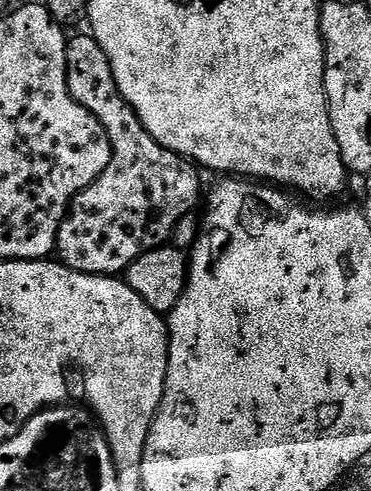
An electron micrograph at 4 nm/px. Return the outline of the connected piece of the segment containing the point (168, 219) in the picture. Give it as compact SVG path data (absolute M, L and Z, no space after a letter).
M83 32L66 44L66 75L70 94L108 132L108 168L70 203L70 213L60 224L57 257L62 265L81 274L118 276L144 252L165 246L173 239L179 220L195 209L202 194L202 178L195 163L164 148L144 128L124 100L112 76L112 64L98 41Z

